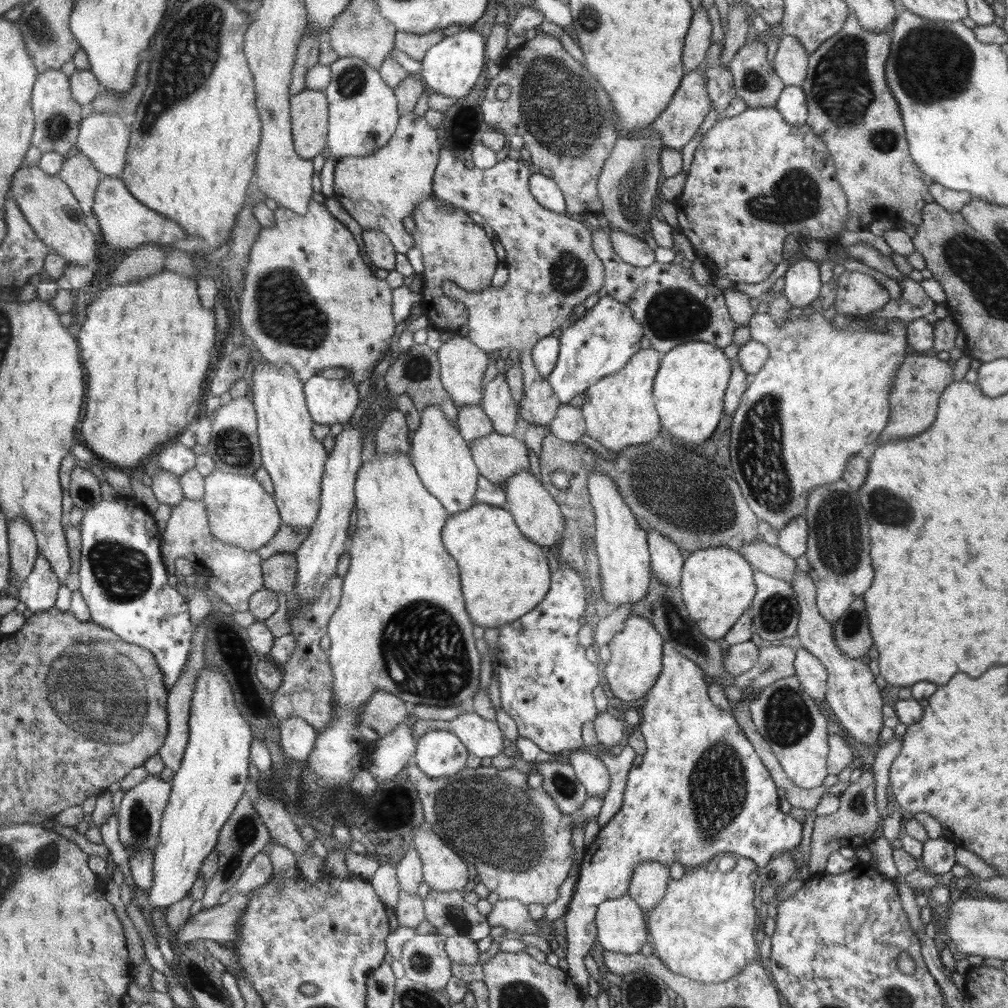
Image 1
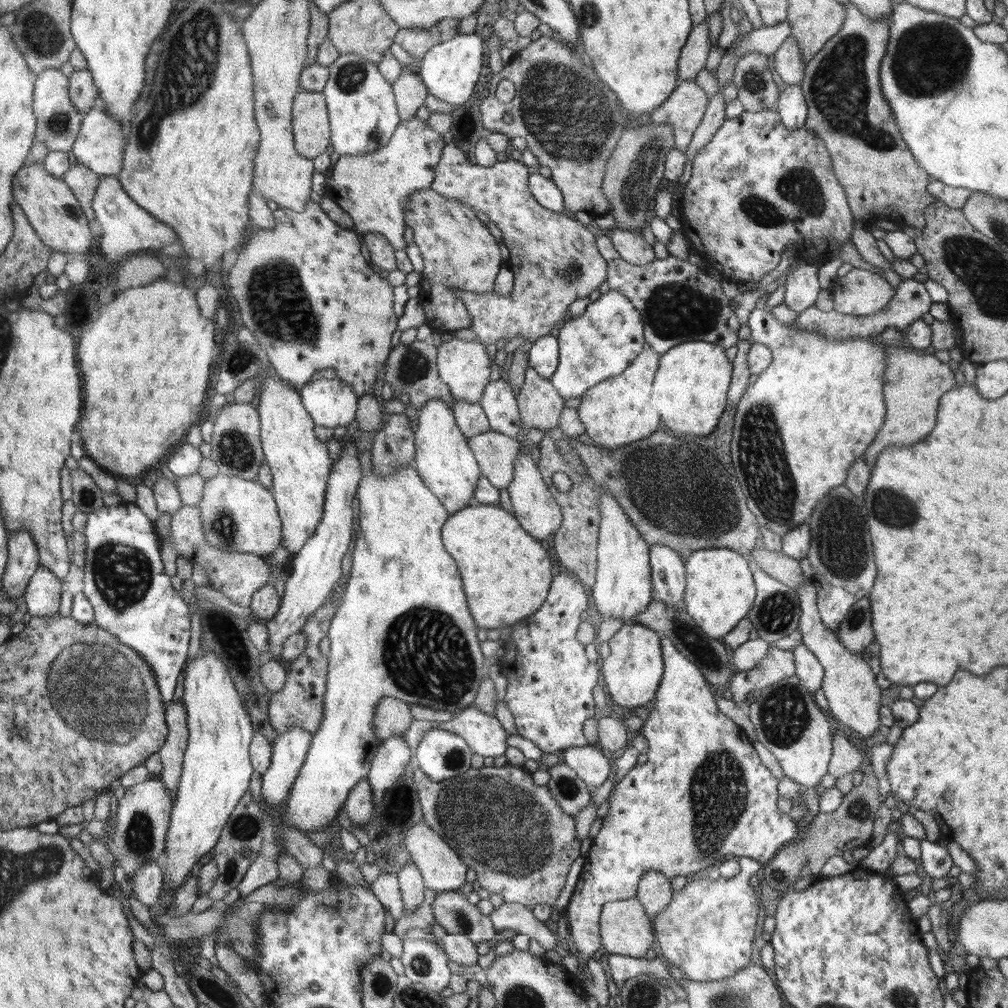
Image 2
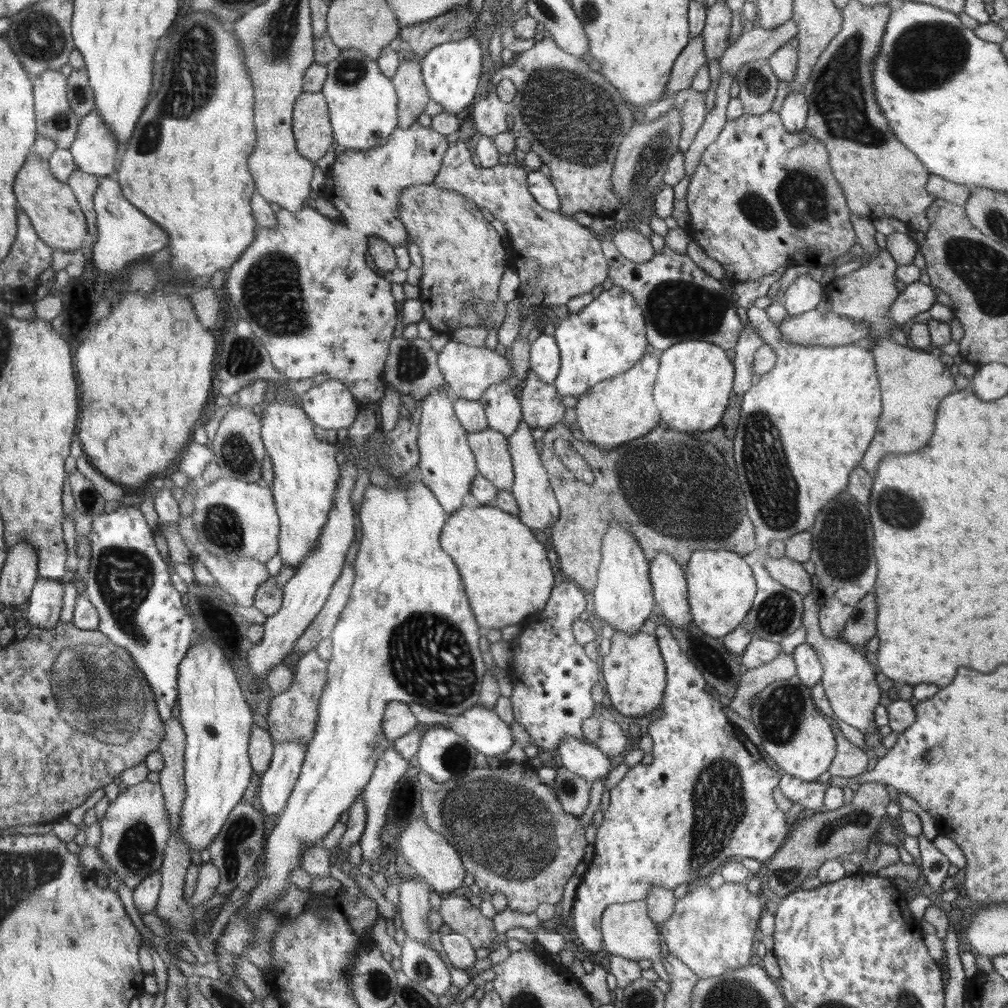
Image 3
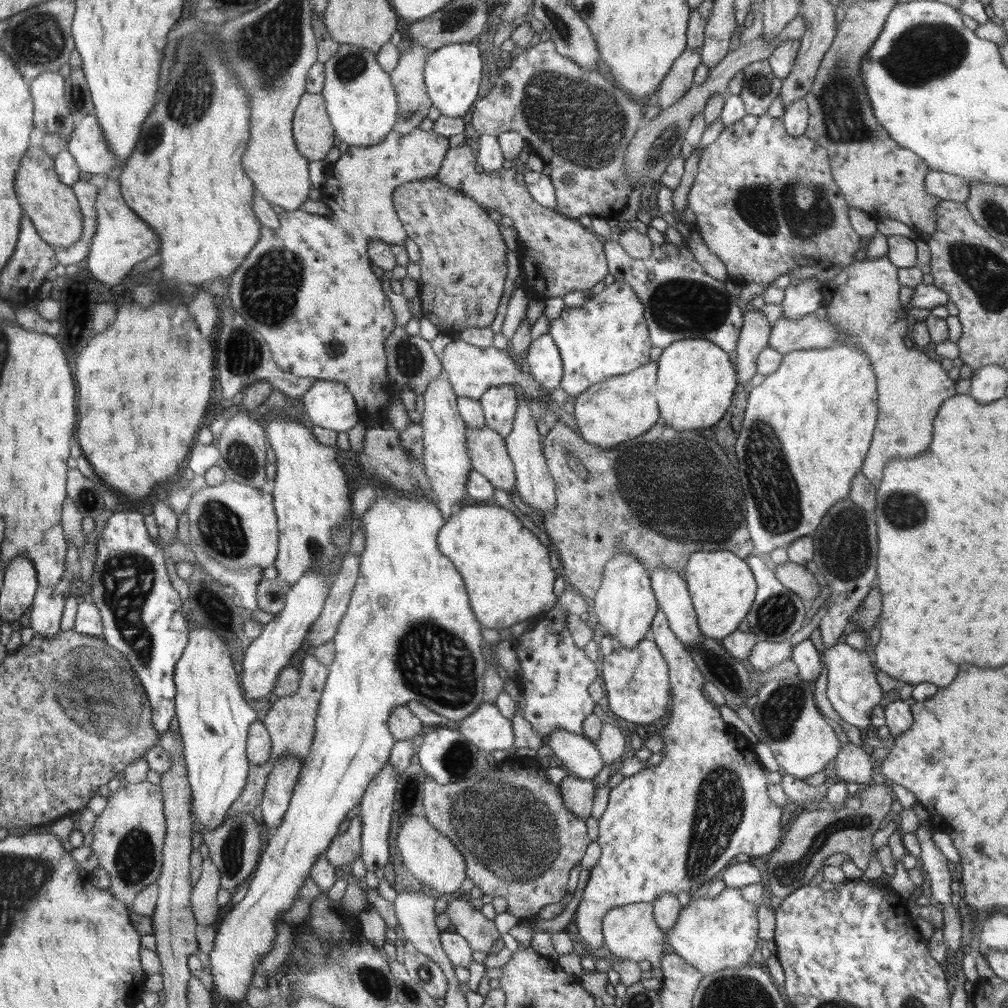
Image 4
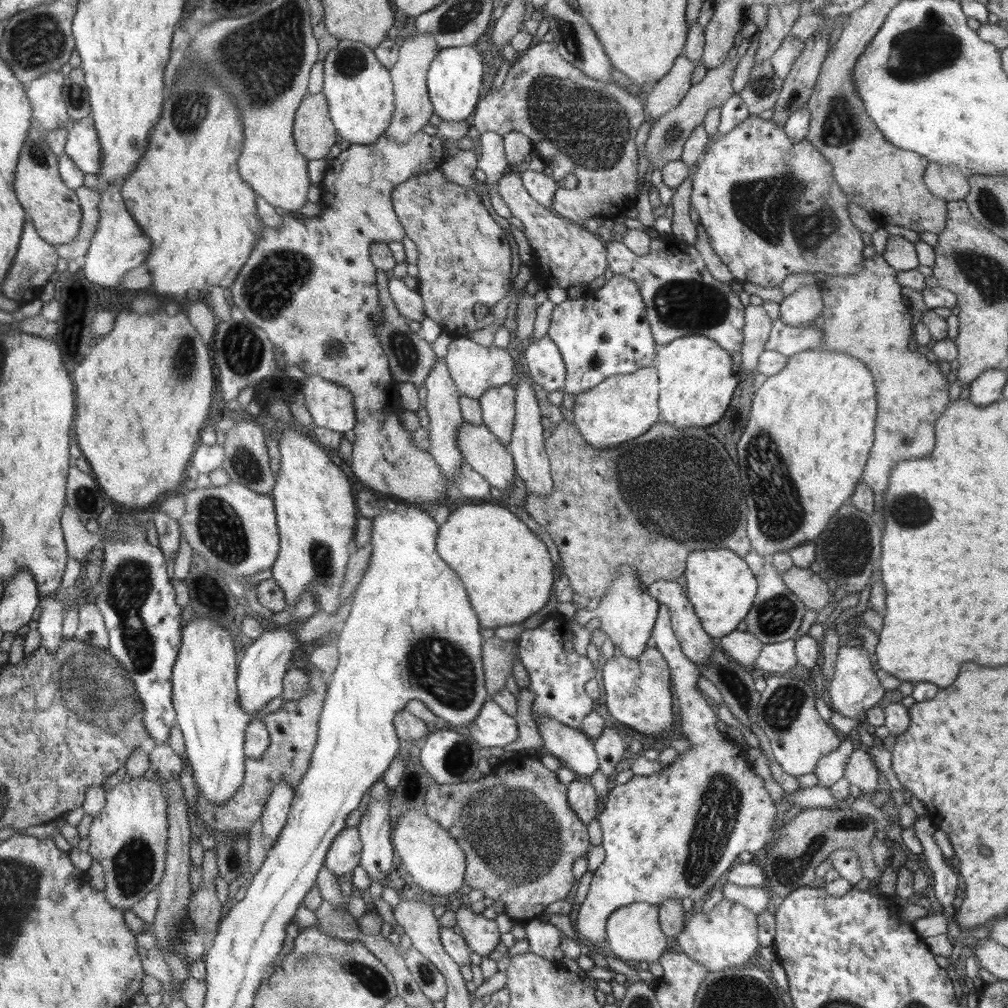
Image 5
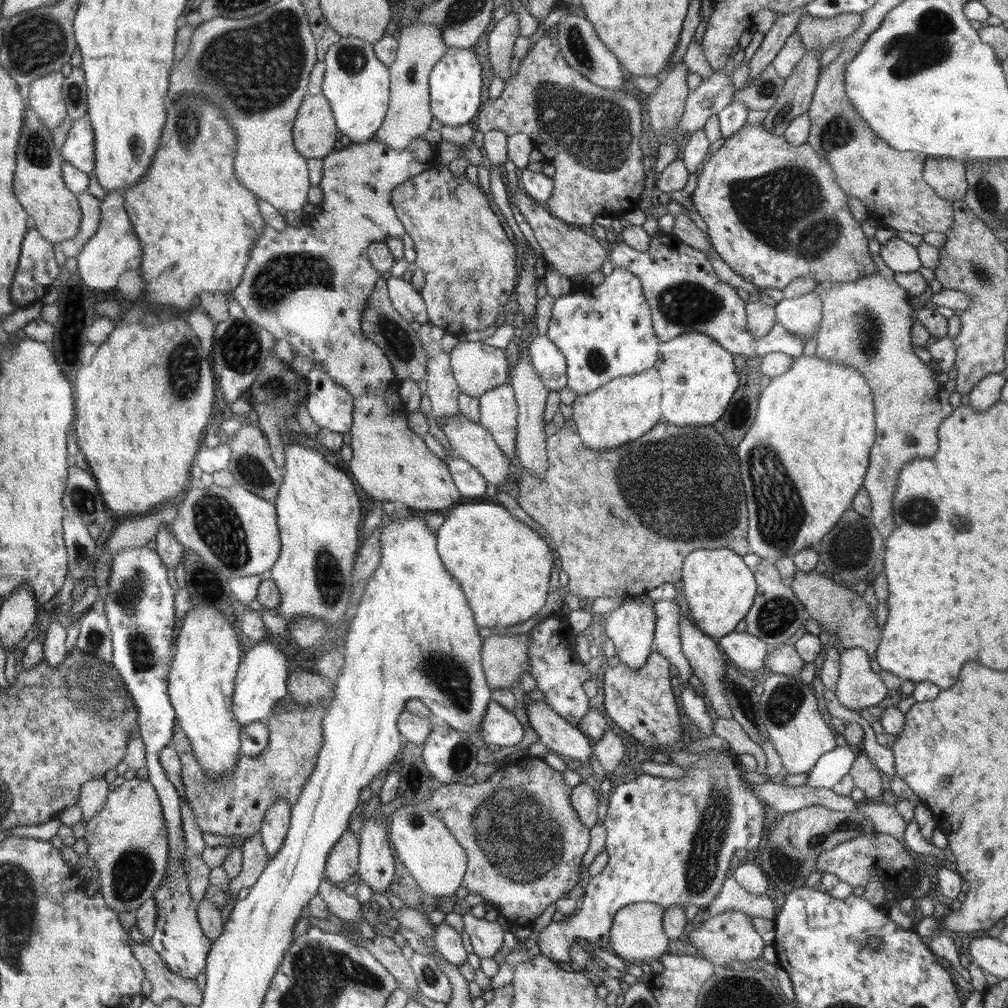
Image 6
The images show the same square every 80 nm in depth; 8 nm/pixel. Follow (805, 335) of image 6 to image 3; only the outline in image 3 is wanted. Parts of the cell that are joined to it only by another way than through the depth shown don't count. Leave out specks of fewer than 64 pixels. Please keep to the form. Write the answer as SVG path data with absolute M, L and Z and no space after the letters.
M810 274L798 276L786 290L782 305L788 311L789 317L802 315L815 310L822 301L823 287L820 282L812 280Z

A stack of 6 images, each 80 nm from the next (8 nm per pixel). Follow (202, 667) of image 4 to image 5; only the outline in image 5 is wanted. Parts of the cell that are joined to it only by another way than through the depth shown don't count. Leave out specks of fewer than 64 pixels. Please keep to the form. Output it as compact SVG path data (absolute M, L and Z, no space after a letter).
M188 617L184 622L184 629L182 631L182 640L180 643L180 650L177 654L176 662L173 666L173 671L171 674L171 685L172 685L172 702L175 708L176 724L180 726L183 732L184 744L186 746L186 756L190 767L192 768L193 774L192 778L194 784L199 793L204 796L204 799L211 802L210 806L222 806L223 802L227 802L228 799L232 799L232 796L236 796L236 792L242 788L245 778L244 762L246 762L246 754L244 753L244 741L245 732L247 726L250 724L252 719L262 718L262 716L257 716L256 714L251 714L251 712L246 712L239 703L238 691L237 691L237 656L235 651L235 646L233 643L233 638L228 634L228 631L223 628L221 624L213 621L208 617Z

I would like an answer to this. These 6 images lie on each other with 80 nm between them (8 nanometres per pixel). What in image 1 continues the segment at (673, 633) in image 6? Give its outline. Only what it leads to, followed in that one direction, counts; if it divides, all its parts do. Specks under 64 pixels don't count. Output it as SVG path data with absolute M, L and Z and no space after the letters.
M663 642L663 657L662 657L662 670L658 675L657 681L652 685L652 688L647 692L646 705L642 707L642 717L638 727L640 728L644 740L646 741L646 754L644 760L638 767L633 767L628 774L626 790L624 790L624 802L620 806L620 810L614 814L614 818L602 826L600 833L595 839L585 847L583 852L582 862L579 864L580 870L578 879L575 884L574 895L570 904L567 906L567 911L564 915L566 922L566 936L567 938L567 959L569 969L567 973L572 977L574 984L581 990L581 993L588 995L588 982L590 982L590 975L584 964L584 957L590 952L592 943L597 939L597 928L595 923L595 916L597 906L604 903L606 900L617 900L618 898L628 893L628 886L630 885L630 878L633 876L634 869L639 862L645 860L653 860L659 862L669 868L674 862L679 862L685 869L696 868L705 866L716 855L732 854L737 857L744 857L752 860L756 866L766 866L774 857L782 853L791 853L792 850L800 849L800 841L802 838L803 824L792 818L790 814L783 814L780 808L780 798L777 794L777 788L772 780L766 766L762 760L756 755L755 749L744 734L743 728L737 723L733 715L720 709L710 701L706 686L708 683L705 672L695 663L692 662L687 656L680 654L674 646L669 642Z

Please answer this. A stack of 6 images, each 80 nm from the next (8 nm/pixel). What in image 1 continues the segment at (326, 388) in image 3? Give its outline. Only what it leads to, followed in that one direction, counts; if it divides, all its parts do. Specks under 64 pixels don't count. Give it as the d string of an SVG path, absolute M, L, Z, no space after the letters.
M316 374L304 383L304 396L306 396L307 410L316 424L342 424L346 426L350 418L354 416L354 411L358 407L359 392L352 379L329 379L328 377Z

